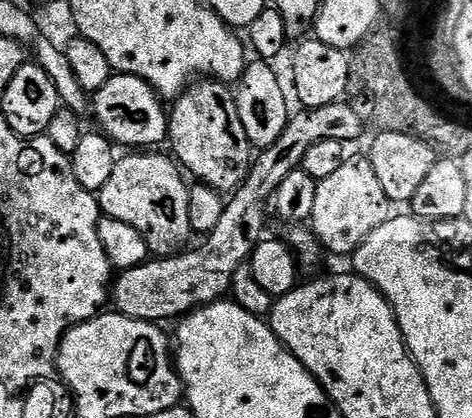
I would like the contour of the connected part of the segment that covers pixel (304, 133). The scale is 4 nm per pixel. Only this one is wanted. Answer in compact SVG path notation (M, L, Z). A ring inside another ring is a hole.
M336 101L330 107L301 108L299 112L289 116L286 131L278 135L275 143L259 150L247 181L225 200L222 219L218 219L218 227L214 227L203 238L204 245L181 251L175 257L149 259L138 267L123 270L113 280L110 301L115 312L125 313L135 321L165 323L171 317L183 318L231 294L234 271L249 264L256 245L265 240L264 228L268 225L268 213L270 217L270 206L282 179L286 179L290 171L300 168L306 151L310 151L314 143L322 143L322 139L351 143L358 140L366 130L366 122L358 110L344 101Z

